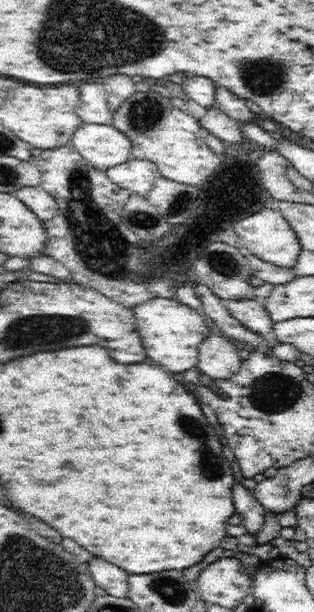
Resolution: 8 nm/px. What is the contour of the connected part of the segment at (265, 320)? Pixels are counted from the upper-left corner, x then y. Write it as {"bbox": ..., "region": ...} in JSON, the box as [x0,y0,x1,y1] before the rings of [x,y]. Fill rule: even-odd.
{"bbox":[221,299,273,336],"region":[[[254,299],[250,300],[224,300],[221,302],[228,309],[228,312],[242,323],[242,327],[260,336],[270,336],[273,330],[272,321],[265,305]]]}

